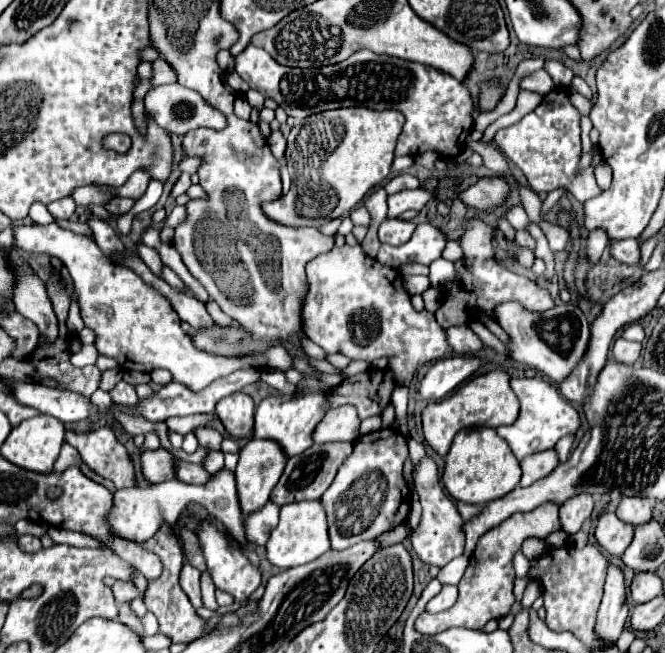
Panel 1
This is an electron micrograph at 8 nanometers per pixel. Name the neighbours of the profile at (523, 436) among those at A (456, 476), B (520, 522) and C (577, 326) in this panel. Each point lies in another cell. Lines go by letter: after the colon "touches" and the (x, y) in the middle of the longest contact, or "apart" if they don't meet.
A: touches (507, 444)
B: apart
C: touches (548, 379)

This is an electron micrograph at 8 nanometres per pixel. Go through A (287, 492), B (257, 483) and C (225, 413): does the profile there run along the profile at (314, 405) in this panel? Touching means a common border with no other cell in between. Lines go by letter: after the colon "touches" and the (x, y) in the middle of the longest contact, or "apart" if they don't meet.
A: touches (301, 452)
B: touches (275, 442)
C: touches (254, 422)

